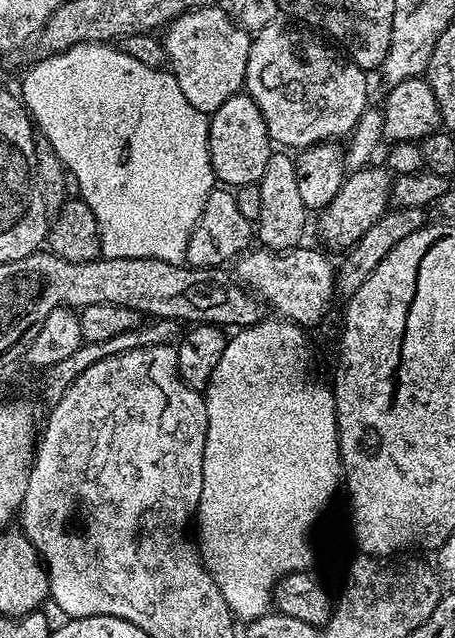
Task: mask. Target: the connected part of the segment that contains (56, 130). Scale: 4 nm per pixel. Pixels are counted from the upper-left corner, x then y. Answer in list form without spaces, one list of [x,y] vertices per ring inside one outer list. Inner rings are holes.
[[[81,43],[77,47],[67,49],[58,55],[42,58],[40,61],[42,63],[35,64],[26,73],[19,95],[36,128],[43,134],[44,139],[51,141],[55,153],[61,158],[61,164],[65,166],[65,169],[76,174],[81,190],[80,198],[85,200],[91,213],[95,213],[95,221],[99,225],[102,256],[107,259],[139,257],[140,259],[158,259],[168,263],[184,264],[193,226],[203,213],[203,205],[207,197],[215,190],[215,176],[209,156],[209,119],[206,112],[195,109],[195,105],[191,105],[187,97],[183,97],[183,89],[168,70],[143,65],[143,61],[135,61],[135,57],[123,53],[113,45]]]

